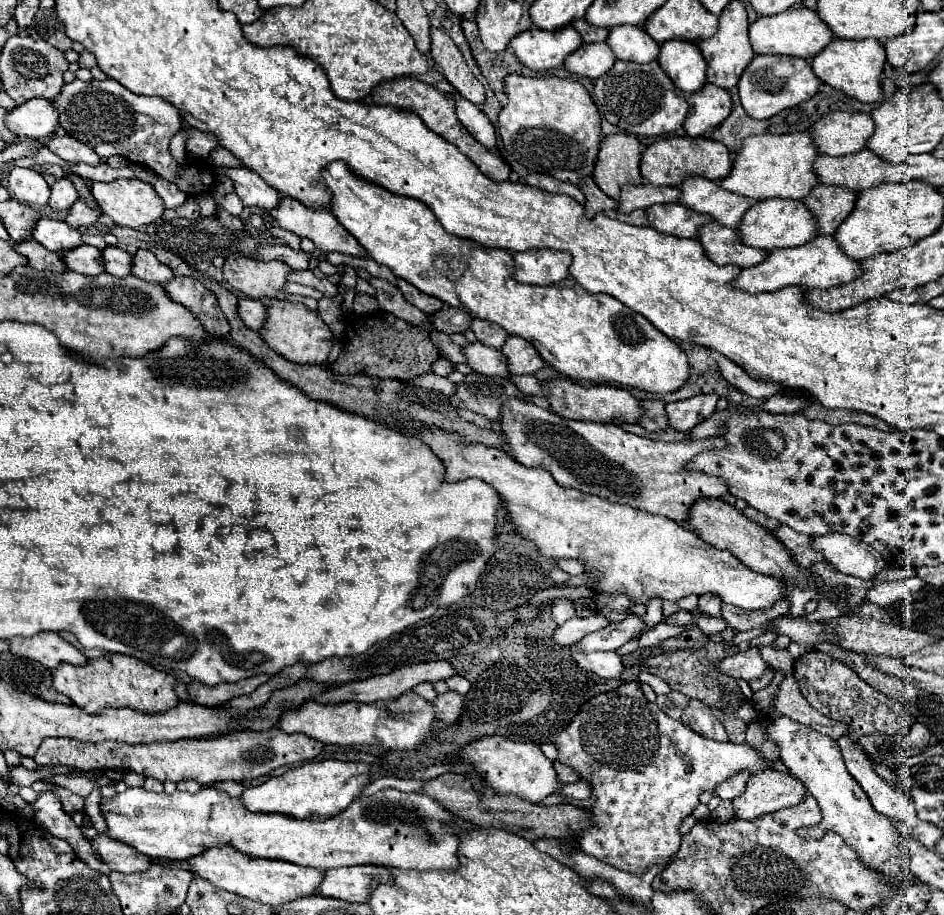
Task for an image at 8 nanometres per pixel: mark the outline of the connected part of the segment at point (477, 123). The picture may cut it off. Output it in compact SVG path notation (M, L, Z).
M456 92L452 94L454 100L456 100L456 114L458 118L462 120L464 128L468 128L468 132L482 144L486 146L488 150L494 150L498 152L496 148L496 128L494 124L490 122L490 118L472 102L468 102L466 98L458 96Z

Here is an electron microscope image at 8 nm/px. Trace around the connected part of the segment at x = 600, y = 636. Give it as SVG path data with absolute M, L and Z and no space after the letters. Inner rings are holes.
M632 614L622 622L608 624L602 630L596 630L588 636L584 636L576 646L574 652L602 652L602 650L616 650L628 640L632 640L638 632L644 632L642 620Z

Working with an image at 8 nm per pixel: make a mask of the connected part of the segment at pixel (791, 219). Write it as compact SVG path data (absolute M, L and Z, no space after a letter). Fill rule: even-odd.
M762 200L756 206L752 206L744 218L742 228L738 228L740 238L748 246L756 248L794 248L810 242L814 236L818 236L818 224L814 214L806 208L802 200Z

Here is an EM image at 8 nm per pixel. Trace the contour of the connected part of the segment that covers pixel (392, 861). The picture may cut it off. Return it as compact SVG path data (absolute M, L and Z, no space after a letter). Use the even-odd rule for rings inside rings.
M128 788L110 800L102 798L100 812L110 838L150 858L186 860L210 846L232 844L248 856L286 860L316 870L354 864L380 864L404 870L452 870L458 866L458 836L444 830L442 824L452 820L456 828L472 828L470 822L454 818L432 798L394 788L354 800L344 812L324 822L294 822L294 818L282 818L282 814L250 814L238 798L212 788L202 788L198 794L180 790L174 794L156 794L144 788Z

